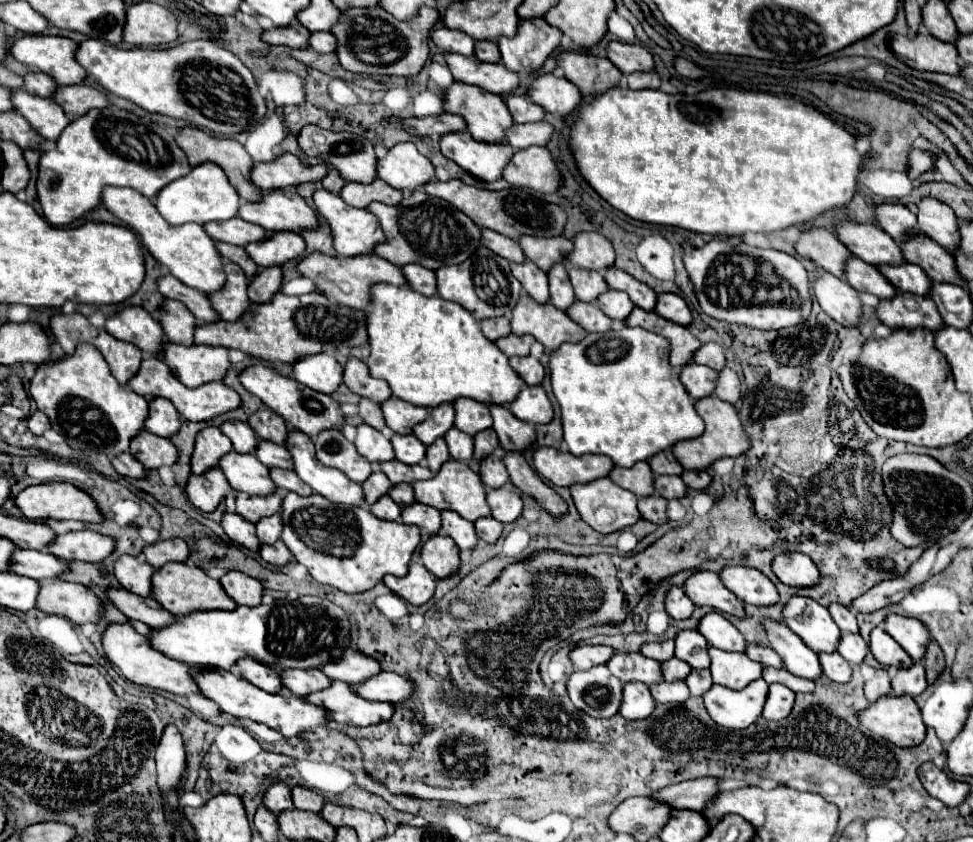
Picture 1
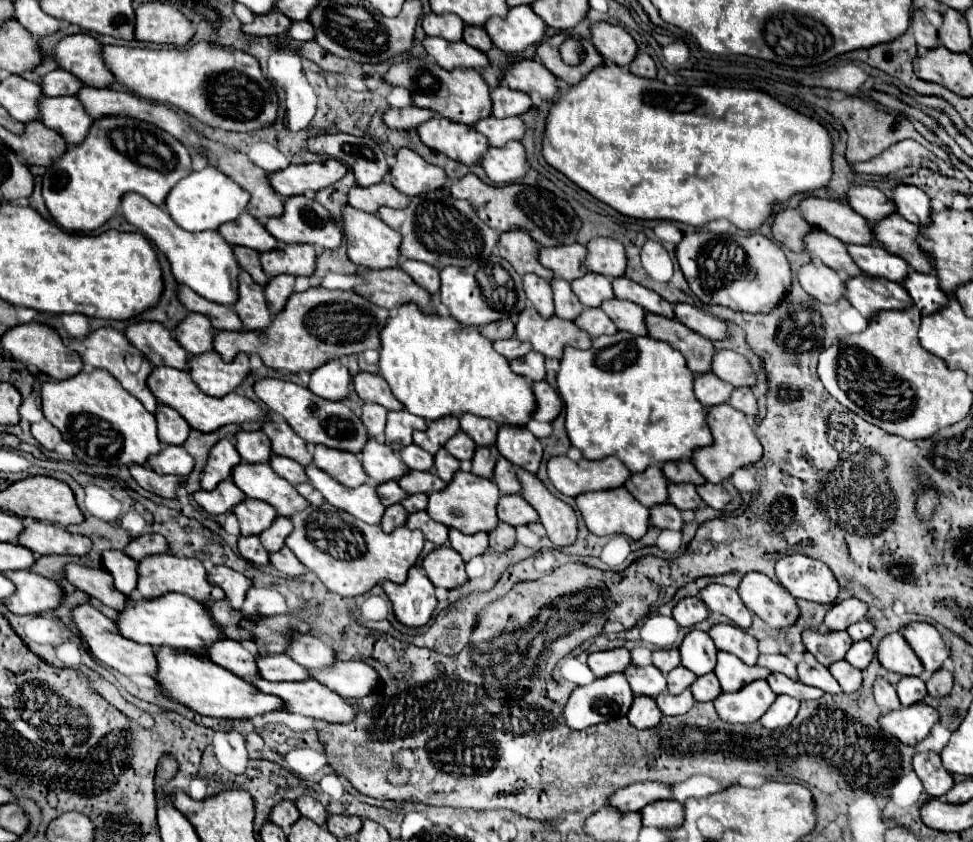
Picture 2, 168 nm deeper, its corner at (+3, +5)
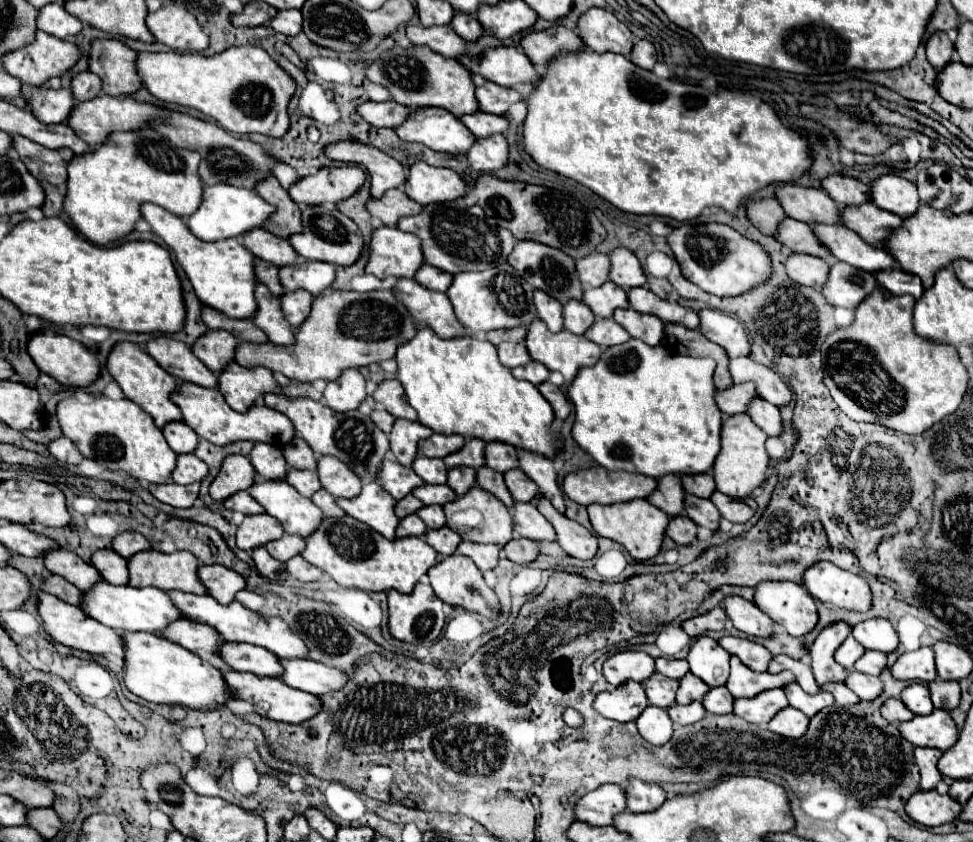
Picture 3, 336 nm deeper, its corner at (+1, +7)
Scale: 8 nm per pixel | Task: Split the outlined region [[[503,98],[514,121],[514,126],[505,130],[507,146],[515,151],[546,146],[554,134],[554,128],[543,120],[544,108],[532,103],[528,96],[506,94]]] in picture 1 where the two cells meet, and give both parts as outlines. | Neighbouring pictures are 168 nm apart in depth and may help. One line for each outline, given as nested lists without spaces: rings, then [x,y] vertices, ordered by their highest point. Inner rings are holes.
[[[506,94],[503,96],[505,105],[513,118],[514,124],[542,121],[544,108],[532,103],[528,96]]]
[[[539,121],[524,124],[514,124],[505,130],[504,138],[507,146],[513,150],[526,149],[531,146],[546,146],[554,128],[547,121]]]

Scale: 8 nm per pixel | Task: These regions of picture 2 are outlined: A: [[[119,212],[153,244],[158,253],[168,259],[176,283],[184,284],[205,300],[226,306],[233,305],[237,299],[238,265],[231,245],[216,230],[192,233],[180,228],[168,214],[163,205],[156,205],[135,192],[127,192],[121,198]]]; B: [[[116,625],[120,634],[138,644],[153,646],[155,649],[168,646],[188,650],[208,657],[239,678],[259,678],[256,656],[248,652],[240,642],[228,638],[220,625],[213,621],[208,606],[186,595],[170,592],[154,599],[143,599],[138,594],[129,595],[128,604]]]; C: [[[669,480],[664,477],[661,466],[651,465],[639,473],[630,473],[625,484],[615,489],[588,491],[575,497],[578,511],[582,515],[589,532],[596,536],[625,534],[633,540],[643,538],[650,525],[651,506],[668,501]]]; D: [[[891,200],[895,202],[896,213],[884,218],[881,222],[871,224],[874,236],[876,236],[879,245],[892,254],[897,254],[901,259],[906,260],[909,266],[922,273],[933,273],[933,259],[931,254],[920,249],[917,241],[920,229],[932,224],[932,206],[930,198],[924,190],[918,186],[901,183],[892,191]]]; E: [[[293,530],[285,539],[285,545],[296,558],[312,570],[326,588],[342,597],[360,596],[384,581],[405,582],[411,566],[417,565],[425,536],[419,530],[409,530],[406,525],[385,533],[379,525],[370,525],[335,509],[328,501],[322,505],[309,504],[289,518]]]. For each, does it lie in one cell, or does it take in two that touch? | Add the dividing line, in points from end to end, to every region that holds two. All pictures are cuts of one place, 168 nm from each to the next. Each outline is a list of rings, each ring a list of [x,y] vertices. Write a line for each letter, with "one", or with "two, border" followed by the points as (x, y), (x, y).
A: one
B: two, border (228, 640), (213, 642), (207, 648), (207, 656)
C: two, border (622, 485), (636, 498), (649, 509)
D: two, border (896, 213), (899, 213), (920, 228)
E: one

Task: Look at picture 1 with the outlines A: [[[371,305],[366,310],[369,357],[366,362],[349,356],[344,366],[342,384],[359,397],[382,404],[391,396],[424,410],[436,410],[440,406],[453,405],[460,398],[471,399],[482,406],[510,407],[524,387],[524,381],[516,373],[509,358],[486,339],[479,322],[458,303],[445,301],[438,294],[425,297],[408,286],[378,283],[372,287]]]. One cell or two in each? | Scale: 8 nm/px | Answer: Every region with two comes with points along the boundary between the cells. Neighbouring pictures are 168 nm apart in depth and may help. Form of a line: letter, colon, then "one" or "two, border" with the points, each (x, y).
A: two, border (366, 362), (370, 373), (377, 378), (381, 378), (392, 395)

